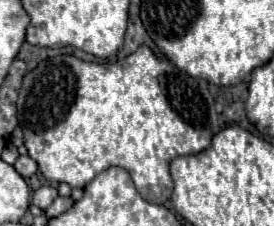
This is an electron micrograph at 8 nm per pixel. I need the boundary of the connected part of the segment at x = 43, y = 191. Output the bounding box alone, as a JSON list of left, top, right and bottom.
[32,186,58,210]

